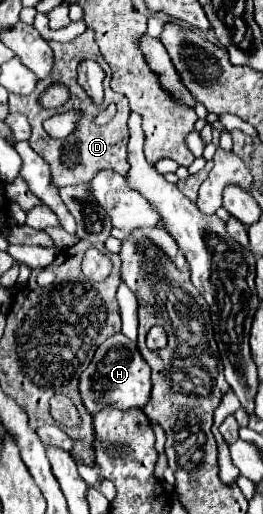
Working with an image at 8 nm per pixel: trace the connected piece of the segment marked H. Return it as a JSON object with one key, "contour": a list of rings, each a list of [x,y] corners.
{"contour":[[[115,334],[107,338],[97,350],[79,380],[79,392],[83,404],[91,416],[95,412],[111,406],[117,410],[131,410],[131,408],[145,408],[147,400],[151,398],[151,378],[149,378],[149,364],[139,354],[137,346],[127,340],[123,334]]]}

